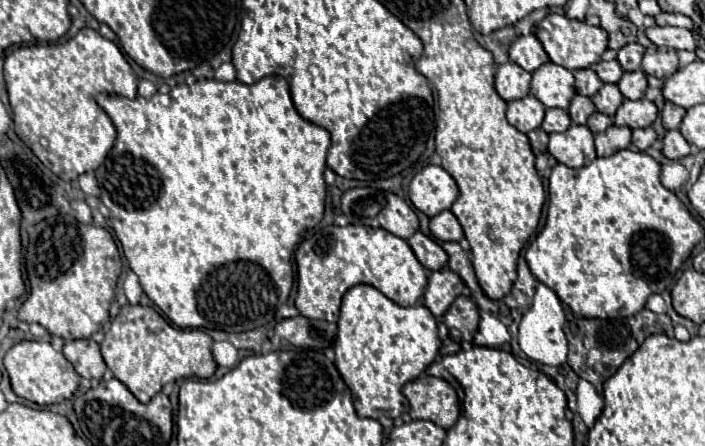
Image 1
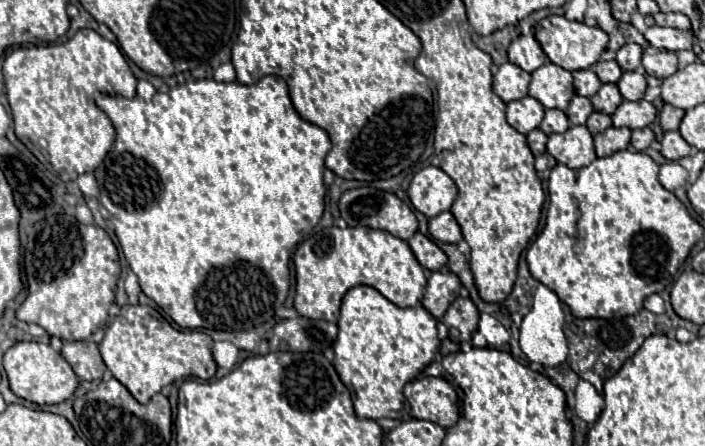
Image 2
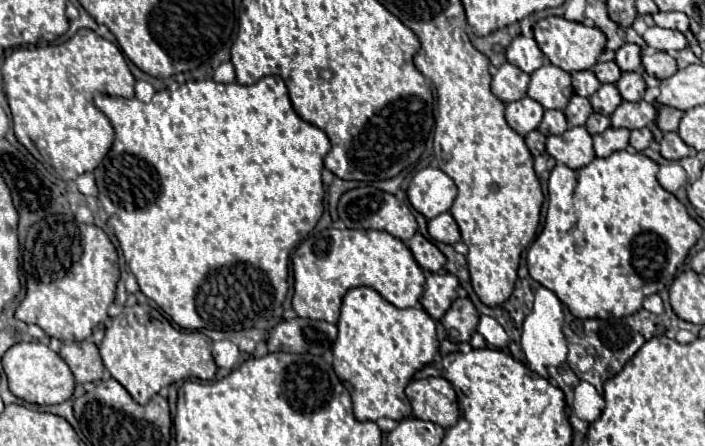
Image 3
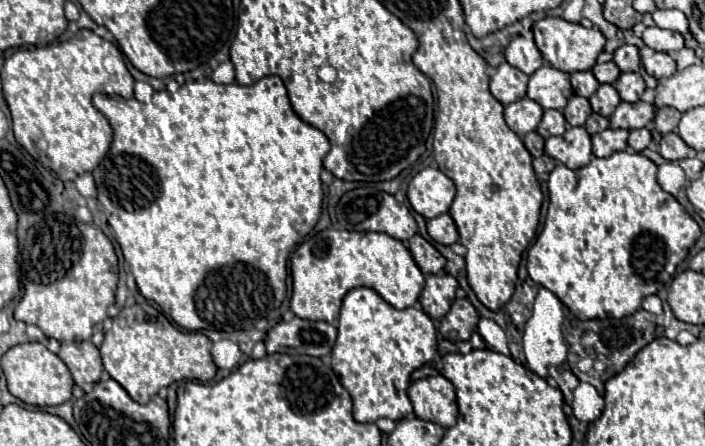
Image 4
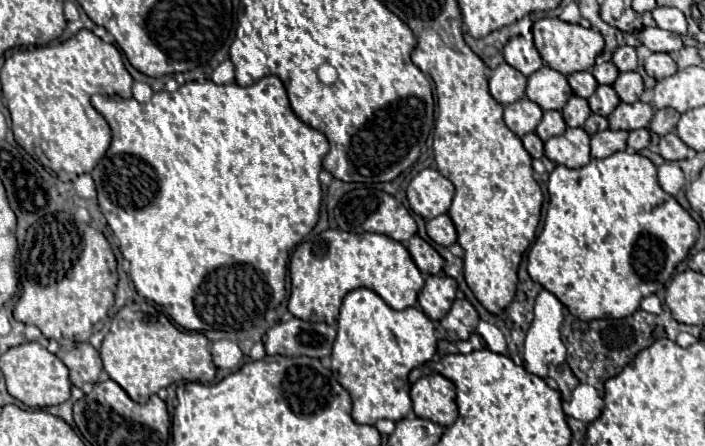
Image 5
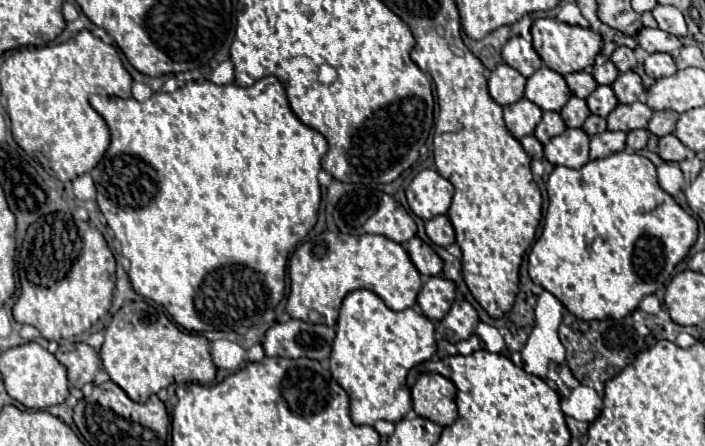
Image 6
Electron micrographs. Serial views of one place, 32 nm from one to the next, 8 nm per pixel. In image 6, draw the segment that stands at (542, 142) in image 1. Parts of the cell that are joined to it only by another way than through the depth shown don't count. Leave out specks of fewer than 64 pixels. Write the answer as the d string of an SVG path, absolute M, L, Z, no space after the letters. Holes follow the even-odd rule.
M528 134L528 136L524 136L522 140L522 146L524 146L524 150L526 150L526 154L530 156L530 158L542 158L542 144L532 136L532 134Z

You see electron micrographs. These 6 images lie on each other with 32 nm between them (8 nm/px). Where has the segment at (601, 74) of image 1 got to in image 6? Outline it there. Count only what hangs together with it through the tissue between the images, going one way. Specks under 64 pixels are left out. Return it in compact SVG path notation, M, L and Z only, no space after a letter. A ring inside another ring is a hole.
M606 60L602 66L592 68L592 76L598 84L612 84L618 76L618 68L610 60Z

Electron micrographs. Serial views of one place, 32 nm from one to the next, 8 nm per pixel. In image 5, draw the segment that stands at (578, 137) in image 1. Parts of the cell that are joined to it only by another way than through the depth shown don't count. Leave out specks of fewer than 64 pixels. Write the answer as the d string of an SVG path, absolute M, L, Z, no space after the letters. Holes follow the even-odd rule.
M566 128L564 134L550 138L544 144L548 160L568 168L582 168L590 162L590 136L584 128Z

